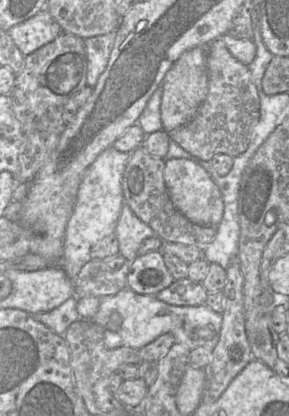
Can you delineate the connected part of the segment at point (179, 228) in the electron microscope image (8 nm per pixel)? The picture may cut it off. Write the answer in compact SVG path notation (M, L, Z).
M138 147L131 152L122 177L122 189L125 204L130 207L133 213L141 221L150 226L163 242L191 245L204 250L205 247L214 240L217 227L194 224L174 207L164 181L165 161L164 158L150 155L142 147Z

